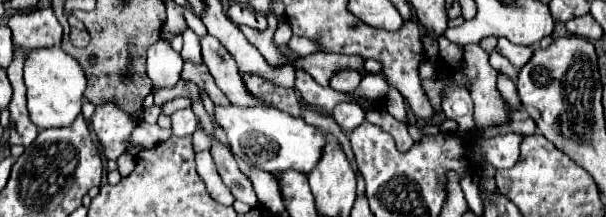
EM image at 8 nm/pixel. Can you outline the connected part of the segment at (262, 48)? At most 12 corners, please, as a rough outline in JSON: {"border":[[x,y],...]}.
{"border":[[269,22],[265,32],[241,26],[243,34],[257,50],[273,64],[273,52],[279,52],[273,44],[273,26]]}

